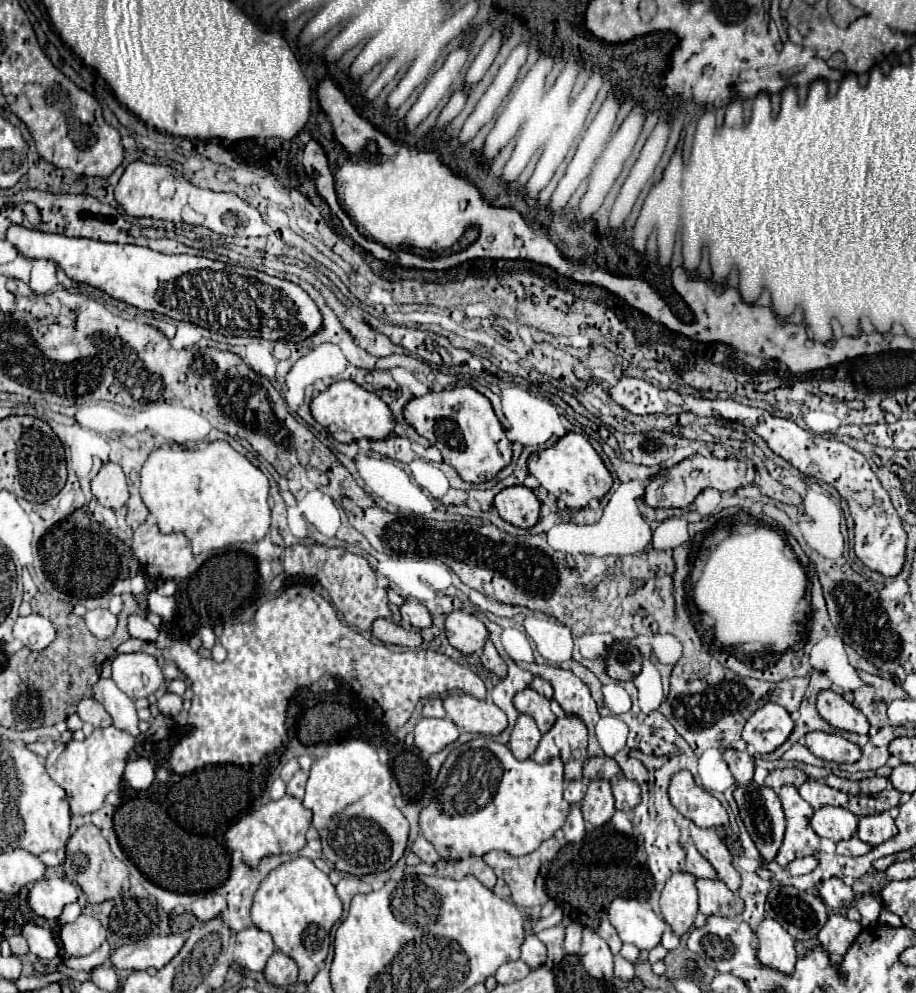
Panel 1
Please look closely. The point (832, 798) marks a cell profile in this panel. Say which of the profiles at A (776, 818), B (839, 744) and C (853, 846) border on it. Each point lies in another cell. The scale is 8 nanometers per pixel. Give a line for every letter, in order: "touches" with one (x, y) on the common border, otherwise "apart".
A: apart
B: apart
C: apart

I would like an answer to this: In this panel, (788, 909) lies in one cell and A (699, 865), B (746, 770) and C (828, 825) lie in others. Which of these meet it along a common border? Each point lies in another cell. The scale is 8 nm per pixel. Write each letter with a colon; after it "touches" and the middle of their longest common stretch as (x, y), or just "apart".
A: apart
B: apart
C: apart

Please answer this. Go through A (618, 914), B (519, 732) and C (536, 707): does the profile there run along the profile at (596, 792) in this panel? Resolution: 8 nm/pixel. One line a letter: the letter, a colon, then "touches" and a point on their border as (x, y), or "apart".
A: apart
B: apart
C: apart

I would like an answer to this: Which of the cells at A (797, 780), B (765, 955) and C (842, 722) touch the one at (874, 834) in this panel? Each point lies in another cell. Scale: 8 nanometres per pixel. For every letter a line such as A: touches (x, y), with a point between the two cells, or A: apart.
A: apart
B: apart
C: apart

